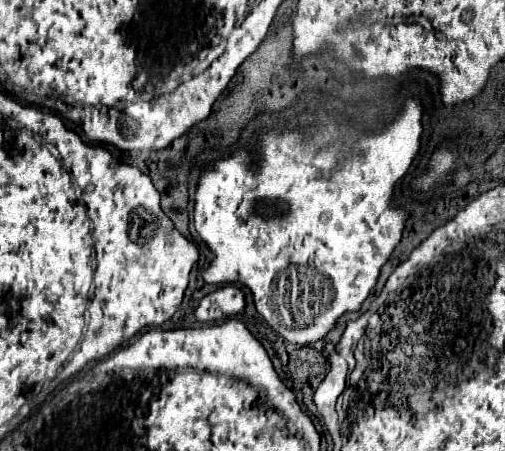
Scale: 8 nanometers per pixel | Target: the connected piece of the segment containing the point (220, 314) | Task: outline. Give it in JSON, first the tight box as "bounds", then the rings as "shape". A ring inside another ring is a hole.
{"bounds":[193,286,245,322],"shape":[[[223,286],[203,296],[193,314],[199,322],[215,322],[237,316],[243,312],[243,308],[245,308],[243,292],[237,286]]]}

